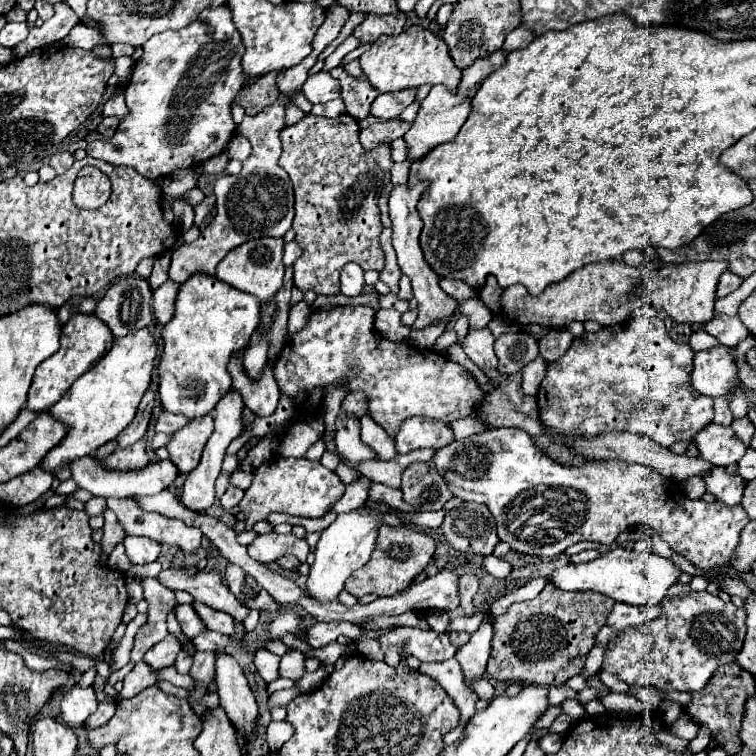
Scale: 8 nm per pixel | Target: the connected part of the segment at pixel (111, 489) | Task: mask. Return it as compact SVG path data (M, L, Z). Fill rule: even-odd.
M85 456L83 460L77 460L75 464L71 464L69 470L71 470L71 478L77 482L79 488L85 488L93 492L93 496L103 496L103 498L155 494L155 492L169 488L169 484L179 476L179 470L169 460L153 462L145 470L139 470L139 472L109 472L103 468L103 462L99 462L95 456Z

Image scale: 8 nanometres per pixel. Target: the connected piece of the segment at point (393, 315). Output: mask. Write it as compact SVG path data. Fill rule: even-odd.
M377 310L375 314L375 326L377 332L381 332L383 336L387 336L393 342L403 342L409 338L411 328L401 324L401 314L397 310Z

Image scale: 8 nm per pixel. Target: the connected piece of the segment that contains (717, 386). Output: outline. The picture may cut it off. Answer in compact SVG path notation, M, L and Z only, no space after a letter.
M715 346L695 354L695 368L691 384L703 396L723 396L731 388L739 386L737 366L727 346Z

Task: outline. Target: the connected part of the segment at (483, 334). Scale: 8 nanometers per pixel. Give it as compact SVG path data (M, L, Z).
M481 328L481 330L469 330L465 340L461 342L465 354L481 368L497 368L497 356L493 352L493 342L495 336L491 334L489 328Z

